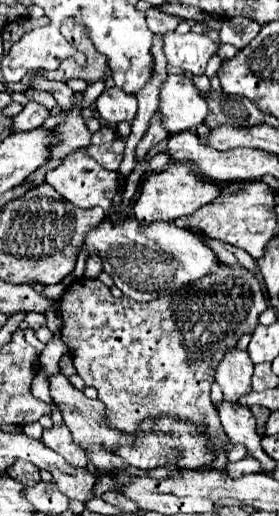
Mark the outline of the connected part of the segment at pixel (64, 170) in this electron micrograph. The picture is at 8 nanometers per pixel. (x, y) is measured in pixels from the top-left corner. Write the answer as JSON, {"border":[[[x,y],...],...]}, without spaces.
{"border":[[[85,148],[71,152],[59,168],[51,170],[45,176],[45,182],[51,184],[61,196],[65,196],[65,200],[69,200],[71,204],[75,204],[79,208],[101,206],[107,212],[113,204],[113,196],[117,194],[117,172],[109,172],[109,170],[101,168],[91,156],[85,154]]]}

